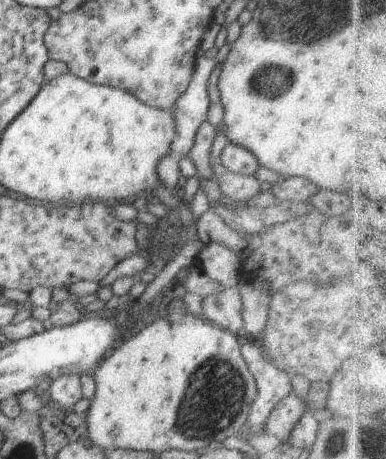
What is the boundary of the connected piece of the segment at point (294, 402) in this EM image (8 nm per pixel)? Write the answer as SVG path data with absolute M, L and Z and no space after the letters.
M294 392L280 400L275 406L275 410L266 422L263 432L278 437L281 442L286 442L292 428L306 411L306 402L298 398Z

